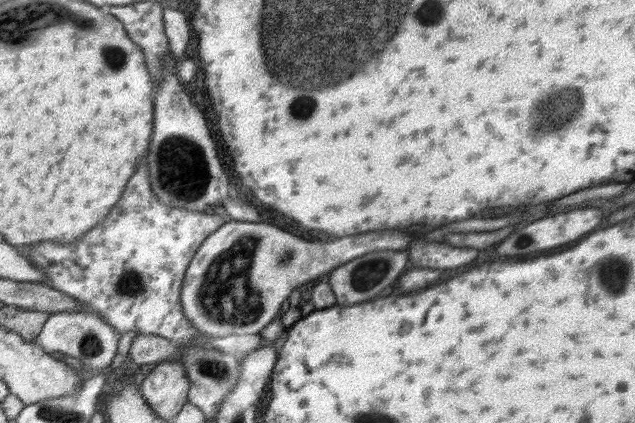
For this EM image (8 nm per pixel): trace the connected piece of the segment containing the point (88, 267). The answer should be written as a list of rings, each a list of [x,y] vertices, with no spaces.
[[[142,163],[134,177],[128,181],[120,201],[116,203],[116,207],[112,207],[104,223],[100,223],[74,243],[42,241],[26,247],[29,251],[29,260],[48,276],[48,285],[51,288],[63,291],[74,299],[88,304],[92,311],[96,310],[120,335],[137,331],[136,337],[160,335],[182,348],[196,347],[195,336],[206,334],[198,332],[183,314],[180,303],[182,282],[188,263],[192,261],[192,255],[204,239],[226,221],[229,221],[228,214],[219,215],[211,210],[198,213],[160,205],[155,193],[150,189],[148,167]]]

